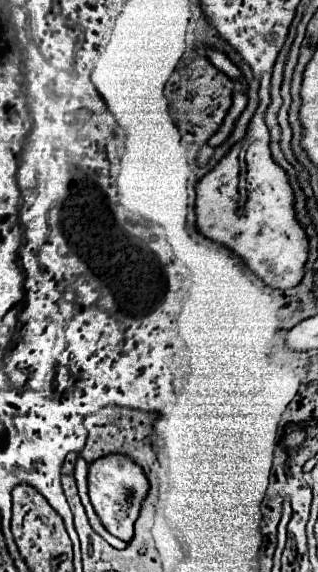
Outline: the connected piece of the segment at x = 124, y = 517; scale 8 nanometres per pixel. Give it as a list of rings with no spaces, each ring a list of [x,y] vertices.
[[[104,455],[102,459],[96,459],[90,463],[88,469],[88,495],[94,505],[94,511],[102,519],[104,527],[124,539],[130,541],[134,535],[134,521],[138,519],[142,501],[146,499],[150,489],[150,483],[146,479],[146,473],[142,473],[142,467],[134,463],[132,459],[126,459],[124,455]]]

